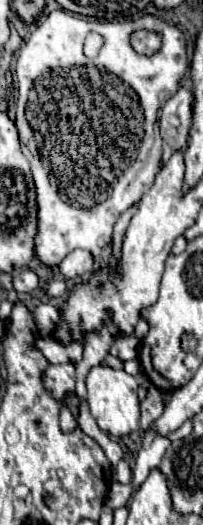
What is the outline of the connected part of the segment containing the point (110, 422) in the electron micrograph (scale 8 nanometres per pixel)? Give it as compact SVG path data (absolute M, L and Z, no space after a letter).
M95 366L87 374L87 402L91 416L99 424L101 430L109 432L115 438L131 434L139 430L139 398L137 388L146 385L146 376L132 376L125 370L113 370L109 366Z

